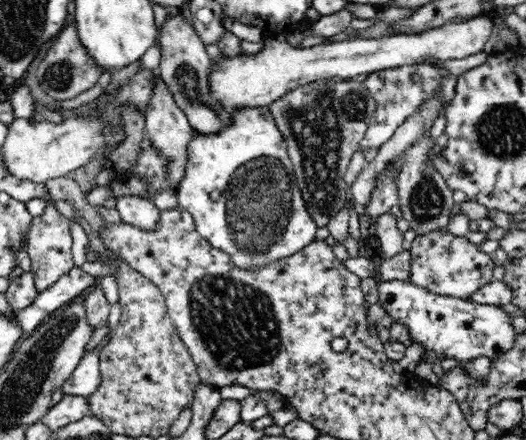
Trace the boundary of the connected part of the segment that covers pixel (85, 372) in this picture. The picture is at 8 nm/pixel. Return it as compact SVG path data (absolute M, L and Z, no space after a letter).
M103 339L90 353L83 355L72 375L63 383L62 391L65 395L87 397L95 394L101 384L100 353L107 344Z

